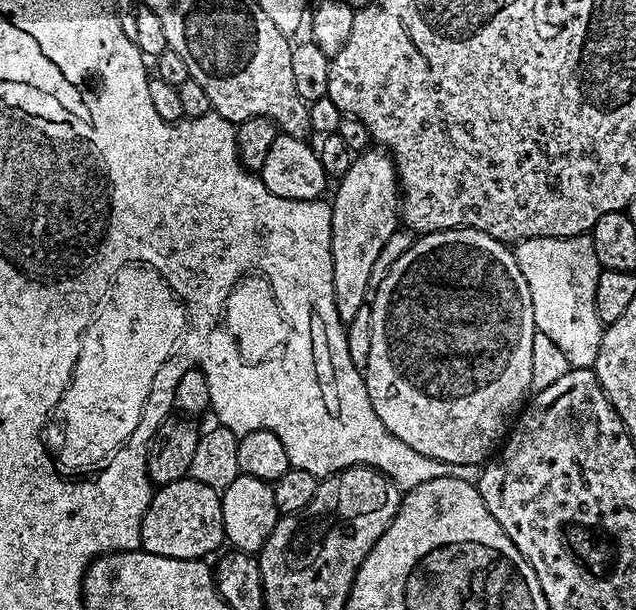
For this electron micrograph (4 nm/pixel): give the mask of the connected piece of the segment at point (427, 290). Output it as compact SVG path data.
M456 227L414 238L413 244L388 266L389 272L382 277L381 284L375 287L371 295L371 357L367 357L367 365L363 368L367 397L371 397L371 405L379 421L383 421L383 425L387 425L387 429L403 441L403 445L411 445L415 453L423 453L423 457L438 459L441 463L484 464L502 446L503 440L510 434L511 424L521 414L531 395L532 338L538 330L531 293L517 264L517 256L506 244L487 233L470 227Z

